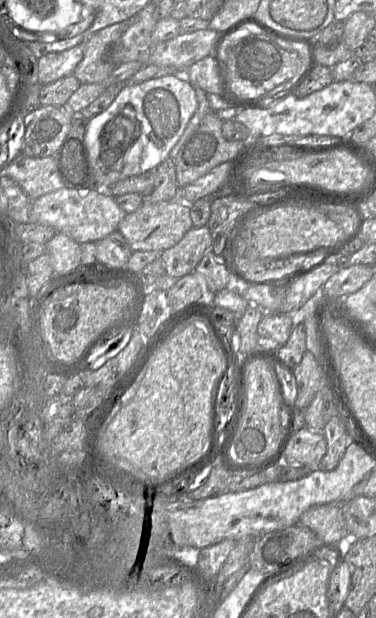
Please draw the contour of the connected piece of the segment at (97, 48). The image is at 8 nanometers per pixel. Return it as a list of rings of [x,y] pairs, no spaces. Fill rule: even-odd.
[[[132,19],[107,26],[89,37],[85,43],[84,56],[73,75],[81,84],[103,83],[114,66],[108,61],[110,46],[132,25]]]

